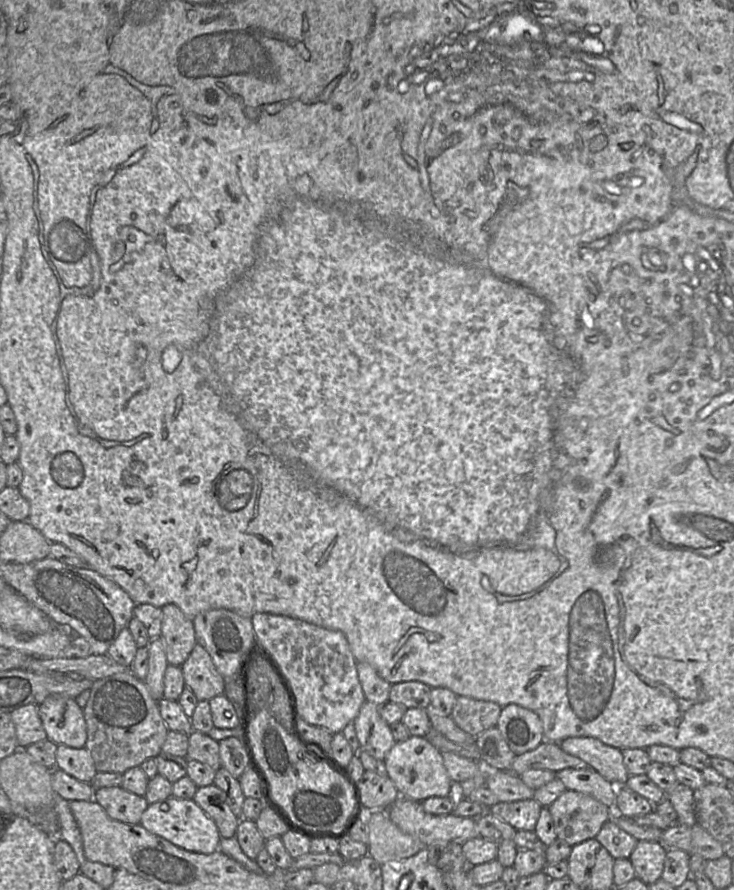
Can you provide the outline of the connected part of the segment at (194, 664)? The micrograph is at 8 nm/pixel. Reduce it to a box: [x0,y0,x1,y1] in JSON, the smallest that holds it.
[181,643,225,701]

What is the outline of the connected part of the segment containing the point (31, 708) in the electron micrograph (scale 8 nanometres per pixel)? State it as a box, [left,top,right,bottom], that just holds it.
[11,704,47,749]

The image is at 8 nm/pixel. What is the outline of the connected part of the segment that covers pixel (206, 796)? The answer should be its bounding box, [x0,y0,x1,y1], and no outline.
[193,784,240,838]

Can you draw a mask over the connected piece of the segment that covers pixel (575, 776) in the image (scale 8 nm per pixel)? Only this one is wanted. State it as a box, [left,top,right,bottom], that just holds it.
[556,766,618,810]

